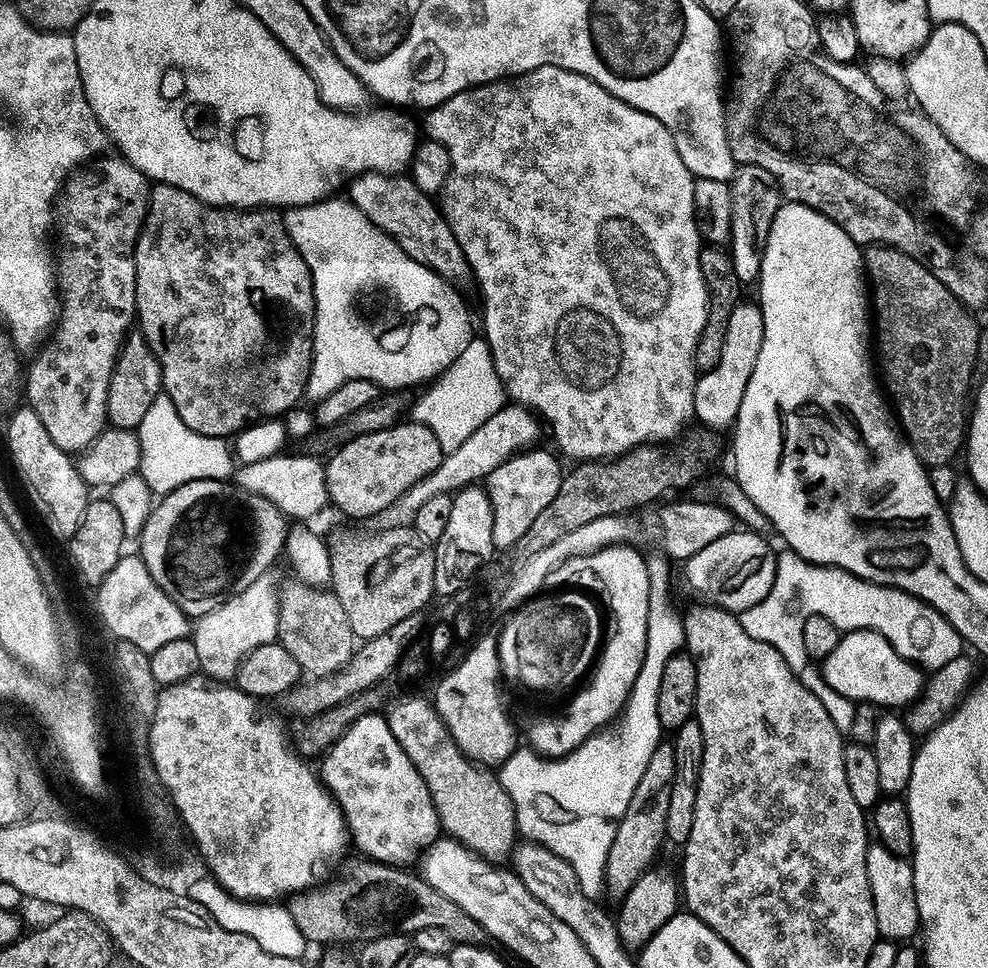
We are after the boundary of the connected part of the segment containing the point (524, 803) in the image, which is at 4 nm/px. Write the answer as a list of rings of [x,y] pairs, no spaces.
[[[660,554],[649,555],[647,561],[650,606],[646,654],[618,723],[589,736],[566,756],[545,758],[532,750],[517,750],[498,768],[500,785],[512,799],[516,811],[519,835],[565,860],[574,870],[582,894],[594,901],[599,901],[600,895],[603,897],[606,892],[606,858],[614,842],[616,826],[630,806],[634,786],[638,786],[638,778],[642,778],[650,754],[662,743],[658,722],[658,682],[662,682],[662,670],[666,662],[684,648],[683,619],[668,609],[668,583],[672,580],[669,561]]]

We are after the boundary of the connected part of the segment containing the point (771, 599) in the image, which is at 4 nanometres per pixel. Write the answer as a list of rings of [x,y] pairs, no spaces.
[[[784,550],[784,553],[781,551],[776,557],[776,573],[770,586],[770,594],[766,594],[766,598],[762,598],[762,602],[758,602],[754,607],[739,613],[740,624],[746,630],[746,634],[778,650],[786,666],[790,666],[790,670],[797,674],[803,673],[803,668],[810,664],[806,646],[802,646],[800,628],[804,625],[804,620],[811,616],[821,616],[834,622],[834,626],[839,628],[841,633],[870,630],[882,634],[882,638],[886,638],[888,644],[894,646],[897,654],[924,670],[938,669],[962,652],[960,635],[952,629],[950,622],[938,616],[934,609],[921,602],[917,596],[911,596],[908,592],[897,588],[887,588],[885,584],[871,584],[841,568],[828,568],[824,564],[807,564],[801,556],[791,550]]]

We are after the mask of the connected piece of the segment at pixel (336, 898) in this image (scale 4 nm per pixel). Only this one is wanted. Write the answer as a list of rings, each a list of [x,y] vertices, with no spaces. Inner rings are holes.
[[[384,866],[376,876],[363,888],[356,880],[340,880],[333,888],[324,888],[321,892],[308,890],[297,895],[291,901],[290,911],[298,930],[305,936],[307,943],[328,944],[331,940],[373,940],[379,936],[388,936],[397,931],[401,934],[415,934],[431,926],[445,932],[453,945],[489,943],[490,937],[470,914],[460,906],[454,906],[450,898],[438,894],[424,880],[423,875],[416,876],[412,870],[400,866]],[[296,900],[296,901],[295,901]]]

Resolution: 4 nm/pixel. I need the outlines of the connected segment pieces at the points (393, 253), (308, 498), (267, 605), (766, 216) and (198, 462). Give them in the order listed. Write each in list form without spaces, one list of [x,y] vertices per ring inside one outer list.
[[[329,198],[320,200],[317,204],[301,204],[293,207],[289,216],[286,216],[288,233],[292,235],[292,241],[302,254],[306,266],[312,275],[313,298],[315,300],[315,324],[312,332],[312,368],[308,372],[308,383],[306,385],[307,399],[312,402],[319,402],[328,398],[332,391],[338,389],[343,383],[350,382],[351,379],[368,379],[370,382],[379,385],[384,390],[404,390],[411,384],[420,384],[433,381],[436,377],[450,367],[456,358],[466,349],[468,343],[474,337],[472,331],[472,316],[468,313],[468,308],[464,305],[464,300],[459,296],[457,289],[447,282],[444,277],[439,276],[434,270],[423,265],[422,262],[415,261],[407,256],[391,236],[385,233],[374,224],[348,198]]]
[[[280,452],[270,459],[241,465],[234,474],[235,485],[266,498],[289,519],[298,522],[311,520],[329,503],[324,464],[310,456],[285,454]]]
[[[264,573],[240,592],[233,593],[214,611],[199,617],[192,630],[201,673],[216,682],[231,681],[242,658],[258,646],[273,643],[277,632],[278,584]]]
[[[754,164],[743,165],[731,181],[732,191],[732,232],[730,237],[730,255],[734,273],[741,285],[759,281],[762,270],[762,258],[766,254],[766,246],[770,238],[770,226],[774,226],[774,218],[782,207],[782,193],[778,182],[764,170]]]
[[[163,394],[156,396],[146,410],[138,429],[140,466],[138,475],[157,497],[173,492],[178,486],[195,480],[228,480],[234,472],[234,456],[223,439],[203,436],[186,426],[174,410],[174,402]]]

